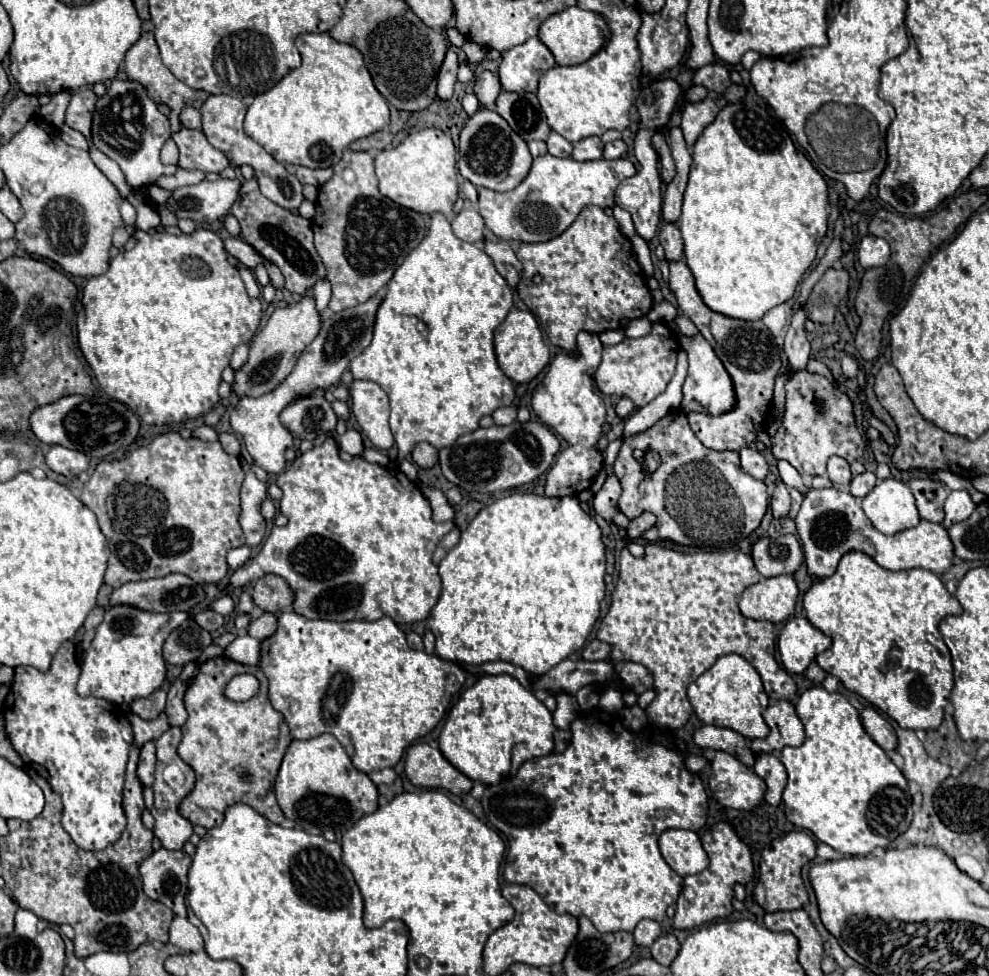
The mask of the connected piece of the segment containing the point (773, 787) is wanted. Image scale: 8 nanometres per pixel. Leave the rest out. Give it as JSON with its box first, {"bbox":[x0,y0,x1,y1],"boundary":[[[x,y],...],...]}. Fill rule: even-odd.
{"bbox":[755,753,787,805],"boundary":[[[773,753],[757,755],[755,773],[767,783],[765,801],[769,805],[779,805],[781,803],[781,793],[787,785],[787,771],[785,771],[785,765],[781,763],[781,759]]]}

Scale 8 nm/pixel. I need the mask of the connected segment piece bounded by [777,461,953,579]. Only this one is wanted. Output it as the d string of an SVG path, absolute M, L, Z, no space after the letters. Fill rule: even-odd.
M777 461L777 469L781 475L781 481L787 487L795 487L797 491L803 491L803 503L801 503L799 515L795 517L795 523L797 523L797 531L803 543L805 565L807 565L809 577L825 579L827 575L833 575L835 567L839 565L839 559L847 551L861 551L869 555L871 559L875 559L875 563L879 563L883 569L889 569L889 571L921 567L933 573L943 573L951 567L953 545L943 525L923 519L917 527L911 527L911 529L905 529L887 537L871 525L859 501L851 493L839 491L835 487L829 487L829 489L807 487L801 475L797 473L797 469L791 467L787 461Z

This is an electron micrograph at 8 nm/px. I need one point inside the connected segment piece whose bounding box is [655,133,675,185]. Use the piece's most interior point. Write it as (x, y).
(667, 166)

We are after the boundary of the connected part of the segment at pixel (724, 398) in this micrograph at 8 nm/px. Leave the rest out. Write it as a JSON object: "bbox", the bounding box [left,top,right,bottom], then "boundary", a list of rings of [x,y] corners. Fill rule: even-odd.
{"bbox":[679,335,735,415],"boundary":[[[695,335],[693,339],[679,337],[681,347],[689,355],[689,375],[683,383],[683,401],[681,409],[685,413],[697,411],[697,403],[703,407],[709,415],[723,415],[735,407],[735,385],[731,383],[731,375],[727,375],[727,369],[723,367],[721,359],[715,355],[713,347],[703,339],[703,335]]]}

